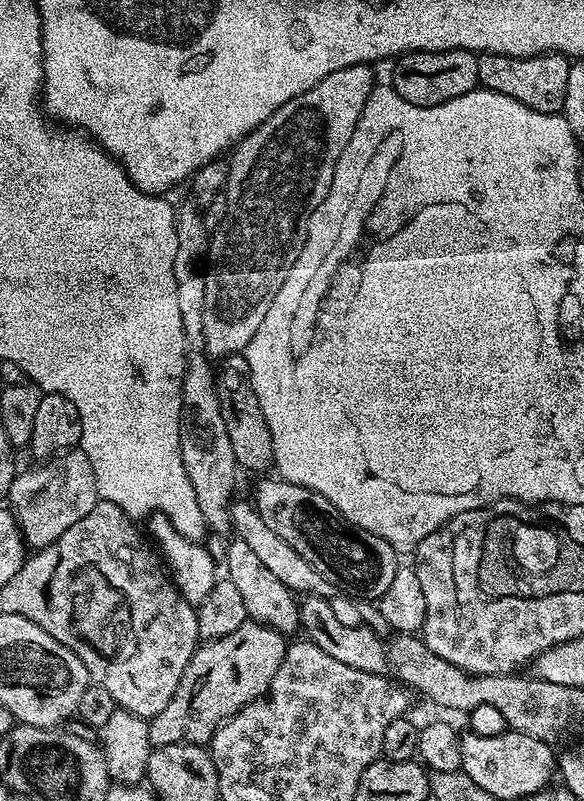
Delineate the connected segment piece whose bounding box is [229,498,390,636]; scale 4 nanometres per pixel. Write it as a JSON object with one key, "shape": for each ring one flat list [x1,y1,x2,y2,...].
{"shape":[[235,499,229,505,229,512,231,514,230,526,237,539,246,542,250,550,253,550,254,554,265,564,265,567,269,568,269,571,276,575,277,579,281,580,282,584,286,585,294,594,314,595,330,599,331,608,334,610,338,622,345,623,346,626,366,627,379,636,389,633,388,623,375,603,347,594,336,594,336,589,328,579,314,570,306,558,302,558,288,542,282,539,280,535,275,534,274,530,271,530,270,526,262,521,251,501]]}

